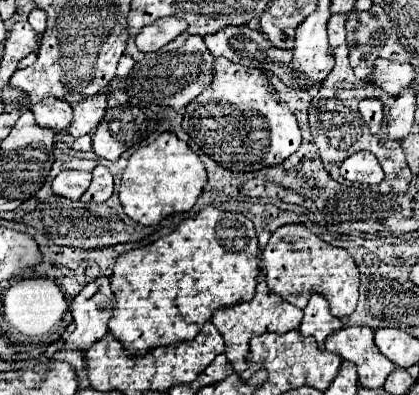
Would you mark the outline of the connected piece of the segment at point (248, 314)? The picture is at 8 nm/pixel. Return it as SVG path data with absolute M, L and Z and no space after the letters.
M265 281L257 283L257 293L253 297L253 301L249 303L239 303L233 307L225 307L213 313L213 325L219 329L219 333L225 339L225 355L231 361L233 369L237 373L243 373L245 369L249 369L251 363L251 353L249 353L249 339L253 335L261 335L265 331L273 331L273 333L287 333L293 329L299 329L303 319L303 311L291 303L287 303L285 299L281 299L279 295L275 295Z

